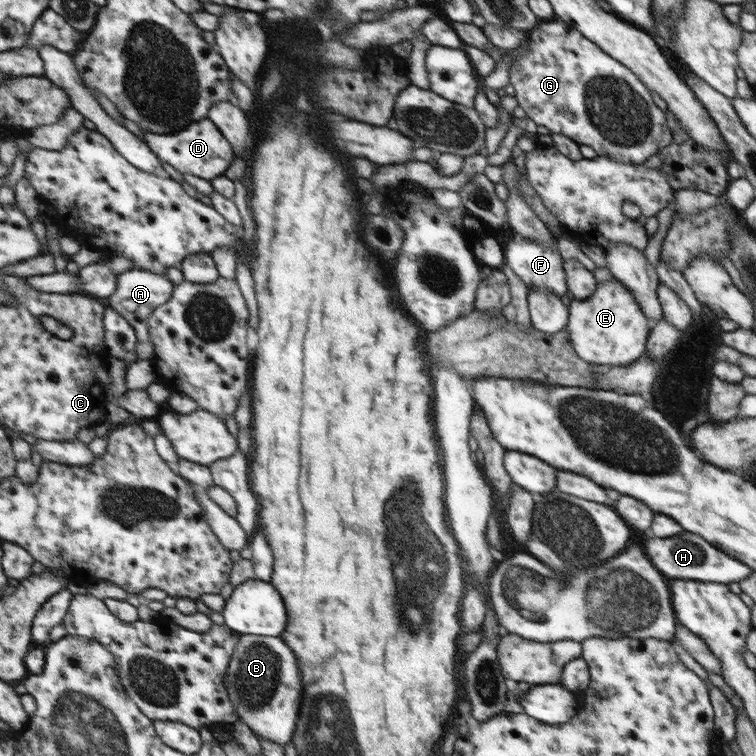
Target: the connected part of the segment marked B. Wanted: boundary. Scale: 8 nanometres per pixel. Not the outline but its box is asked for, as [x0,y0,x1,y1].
[227,635,302,744]

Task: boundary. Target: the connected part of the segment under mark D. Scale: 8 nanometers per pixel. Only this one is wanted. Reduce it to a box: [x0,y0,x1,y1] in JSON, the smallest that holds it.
[143,118,234,182]

